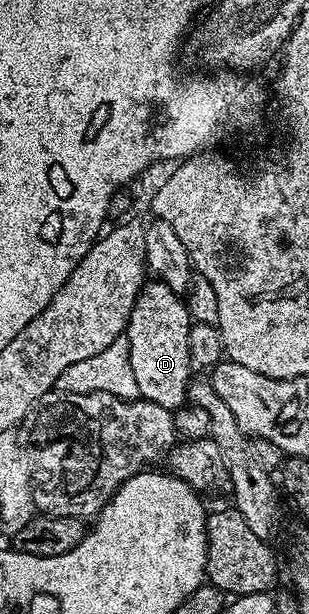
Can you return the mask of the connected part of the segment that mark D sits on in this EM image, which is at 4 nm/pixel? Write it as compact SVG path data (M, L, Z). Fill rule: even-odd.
M151 279L135 299L125 338L139 397L169 410L188 404L187 387L193 380L189 331L193 320L188 303L160 279Z

